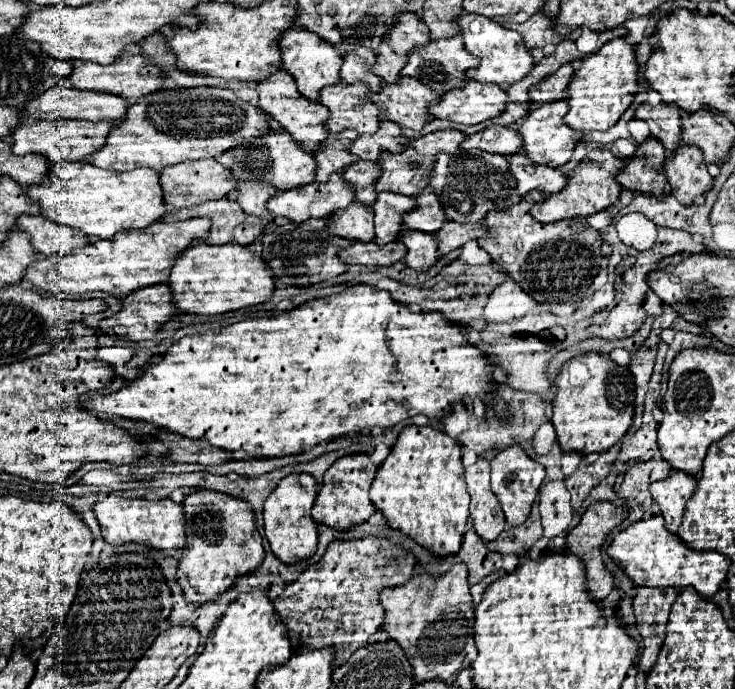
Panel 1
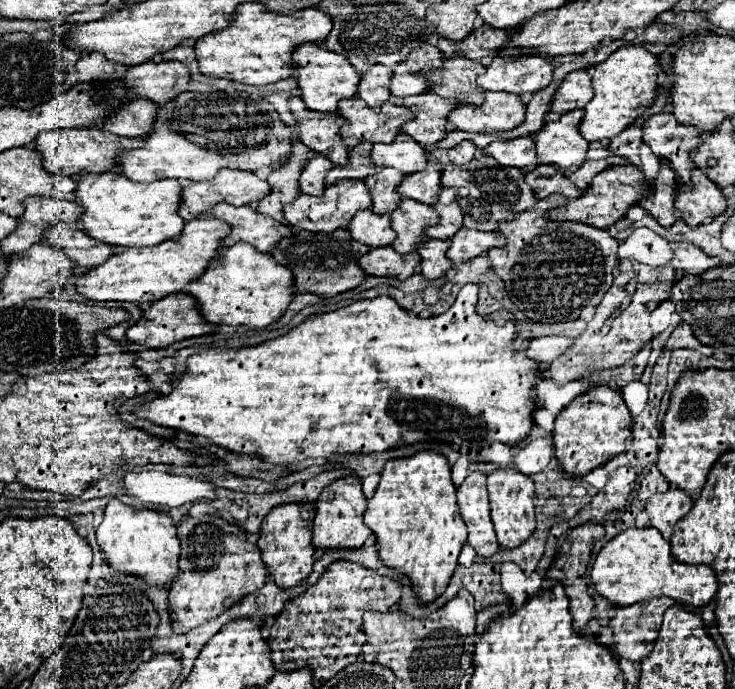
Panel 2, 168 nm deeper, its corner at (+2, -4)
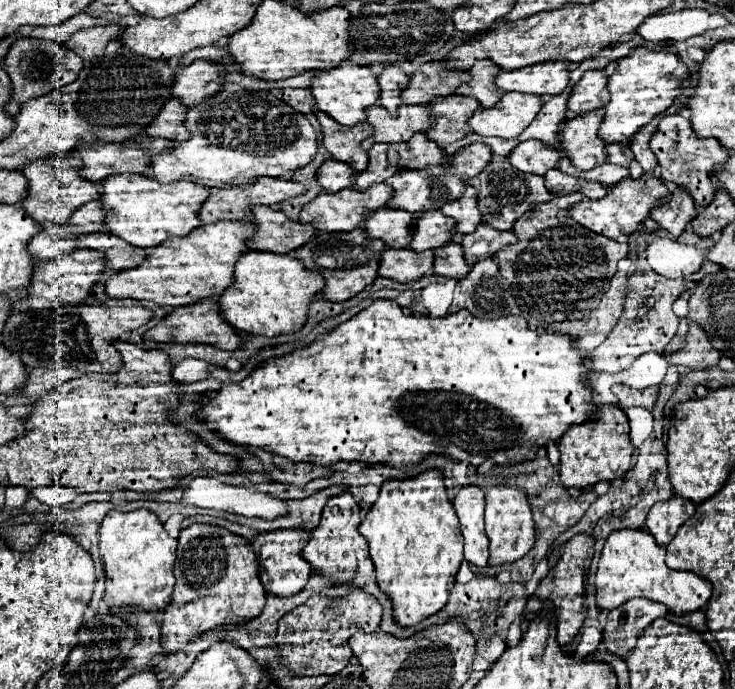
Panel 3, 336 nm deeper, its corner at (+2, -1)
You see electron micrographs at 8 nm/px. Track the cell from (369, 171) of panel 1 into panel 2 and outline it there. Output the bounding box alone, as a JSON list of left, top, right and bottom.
[364,168,404,214]

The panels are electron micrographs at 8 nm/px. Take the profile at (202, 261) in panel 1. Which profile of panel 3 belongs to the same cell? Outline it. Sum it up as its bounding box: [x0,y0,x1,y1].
[220,251,324,335]

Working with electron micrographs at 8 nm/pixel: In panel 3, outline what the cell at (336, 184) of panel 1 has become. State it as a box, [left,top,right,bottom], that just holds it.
[300,183,394,231]

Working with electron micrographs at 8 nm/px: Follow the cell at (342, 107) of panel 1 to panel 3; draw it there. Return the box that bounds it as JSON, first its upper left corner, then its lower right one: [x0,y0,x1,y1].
[362,105,434,151]

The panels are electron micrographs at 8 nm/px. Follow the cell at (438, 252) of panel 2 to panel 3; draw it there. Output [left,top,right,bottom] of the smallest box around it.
[434,243,470,279]

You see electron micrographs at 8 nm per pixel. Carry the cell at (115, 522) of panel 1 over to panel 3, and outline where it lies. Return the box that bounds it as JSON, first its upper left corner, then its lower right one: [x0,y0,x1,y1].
[100,509,176,611]

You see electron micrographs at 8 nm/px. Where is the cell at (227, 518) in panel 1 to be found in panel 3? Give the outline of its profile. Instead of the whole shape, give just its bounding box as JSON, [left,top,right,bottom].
[162,525,266,653]

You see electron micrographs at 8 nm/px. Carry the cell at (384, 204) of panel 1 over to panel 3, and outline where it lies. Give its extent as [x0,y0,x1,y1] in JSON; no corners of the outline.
[410,209,456,251]

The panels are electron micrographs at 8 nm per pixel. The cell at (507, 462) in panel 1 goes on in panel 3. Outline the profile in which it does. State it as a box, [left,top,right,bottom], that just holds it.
[486,485,536,565]

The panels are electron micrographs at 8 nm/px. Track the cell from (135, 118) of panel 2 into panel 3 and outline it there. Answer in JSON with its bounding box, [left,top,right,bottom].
[146,99,190,141]

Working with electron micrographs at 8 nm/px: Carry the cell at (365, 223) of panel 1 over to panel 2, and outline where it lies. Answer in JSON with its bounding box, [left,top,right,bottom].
[350,210,396,248]

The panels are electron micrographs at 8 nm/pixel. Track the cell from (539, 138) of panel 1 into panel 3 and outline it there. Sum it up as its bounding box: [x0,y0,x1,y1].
[562,109,606,171]

